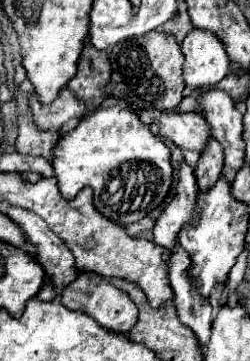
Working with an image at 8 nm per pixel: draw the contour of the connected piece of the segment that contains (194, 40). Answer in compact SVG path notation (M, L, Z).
M192 29L182 41L184 53L184 85L192 89L212 89L230 71L224 45L214 33Z

